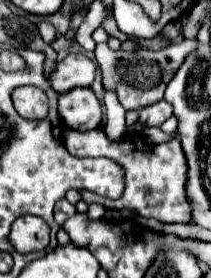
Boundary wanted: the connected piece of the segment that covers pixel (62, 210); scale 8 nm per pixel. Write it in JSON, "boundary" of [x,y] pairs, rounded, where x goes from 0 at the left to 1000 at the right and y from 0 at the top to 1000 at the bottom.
{"boundary":[[[284,716],[284,723],[265,730],[265,745],[256,745],[256,788],[265,788],[275,809],[294,809],[313,788],[332,788],[341,766],[360,773],[360,745],[351,745],[341,730],[322,730],[313,716]]]}

